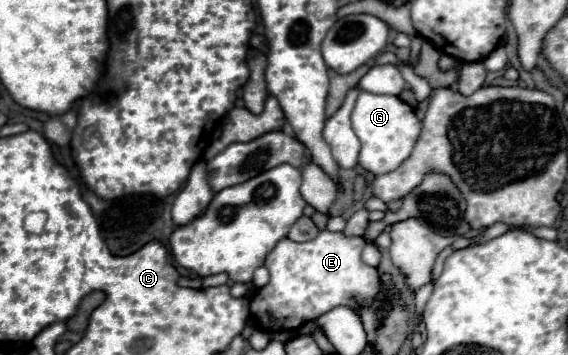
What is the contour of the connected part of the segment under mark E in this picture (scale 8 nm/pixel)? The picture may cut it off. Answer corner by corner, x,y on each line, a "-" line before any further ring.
324,229
316,239
306,241
306,243
296,243
288,237
280,239
280,243
270,251
270,255
266,259
266,269
270,271
270,281
262,289
258,289
258,293
250,301
250,311
256,317
256,321
260,323
260,327
266,331
298,329
304,323
318,319
320,315
328,313
330,309
334,309
338,305
346,305
350,309
360,311
362,309
360,301
362,301
364,307
370,307
380,291
380,273
376,267
370,267
360,259
364,245
366,245
364,237
348,237
342,231
334,233
328,229

